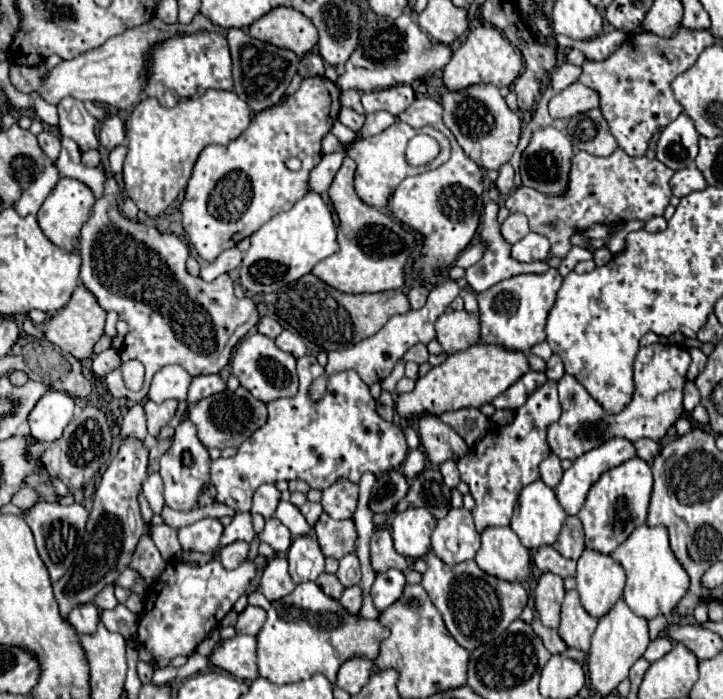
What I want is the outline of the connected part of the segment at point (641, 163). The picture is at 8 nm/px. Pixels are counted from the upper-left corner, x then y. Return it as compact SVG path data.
M616 148L612 156L602 158L588 152L576 152L570 160L570 176L566 192L562 196L546 196L534 188L520 186L508 200L506 208L510 212L522 212L530 220L530 230L546 236L550 240L548 258L566 258L572 248L570 238L576 232L590 228L592 224L624 224L632 220L648 222L652 216L662 216L672 198L670 178L674 170L666 168L660 160L650 160L646 156L628 156L622 148Z

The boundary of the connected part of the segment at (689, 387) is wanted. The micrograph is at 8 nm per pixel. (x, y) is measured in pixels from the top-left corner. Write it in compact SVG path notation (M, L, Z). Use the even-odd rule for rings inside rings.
M686 382L686 388L684 388L684 400L682 400L684 408L690 412L690 410L698 404L698 400L700 400L700 394L698 394L696 386L694 386L692 382Z

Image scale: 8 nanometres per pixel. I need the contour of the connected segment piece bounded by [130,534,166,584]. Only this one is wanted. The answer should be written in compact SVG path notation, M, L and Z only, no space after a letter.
M144 534L138 542L138 548L132 554L132 562L130 568L138 570L142 574L142 578L146 578L146 584L154 584L154 580L158 580L158 576L164 572L166 562L160 556L158 548L154 546L150 534Z

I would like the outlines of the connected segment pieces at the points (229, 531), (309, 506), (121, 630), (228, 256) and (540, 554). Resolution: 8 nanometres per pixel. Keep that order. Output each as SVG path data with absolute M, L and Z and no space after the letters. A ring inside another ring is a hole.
M238 512L232 518L232 522L224 528L224 534L220 538L220 546L232 544L236 540L252 542L254 536L256 536L256 532L254 532L254 524L252 524L252 514L250 512Z
M306 502L304 506L300 506L300 512L302 512L302 516L306 518L306 522L312 528L316 524L316 520L320 518L320 514L322 514L322 506L316 504L316 502Z
M118 604L118 608L112 608L112 610L102 610L100 612L100 618L102 618L104 626L110 632L118 632L126 640L130 640L130 638L136 636L138 614L136 612L130 612L124 604Z
M230 248L230 250L224 250L210 266L212 266L212 270L209 271L209 275L207 274L207 270L203 268L200 272L200 277L208 282L209 278L215 278L220 274L226 274L226 272L230 272L230 270L236 270L238 268L238 264L242 264L242 252L238 250L238 248Z
M552 546L540 548L540 550L534 554L534 564L536 564L542 572L552 572L552 574L558 574L558 576L562 576L562 578L576 576L576 562L574 562L574 560L568 560L568 558L564 558L564 556L560 556Z

